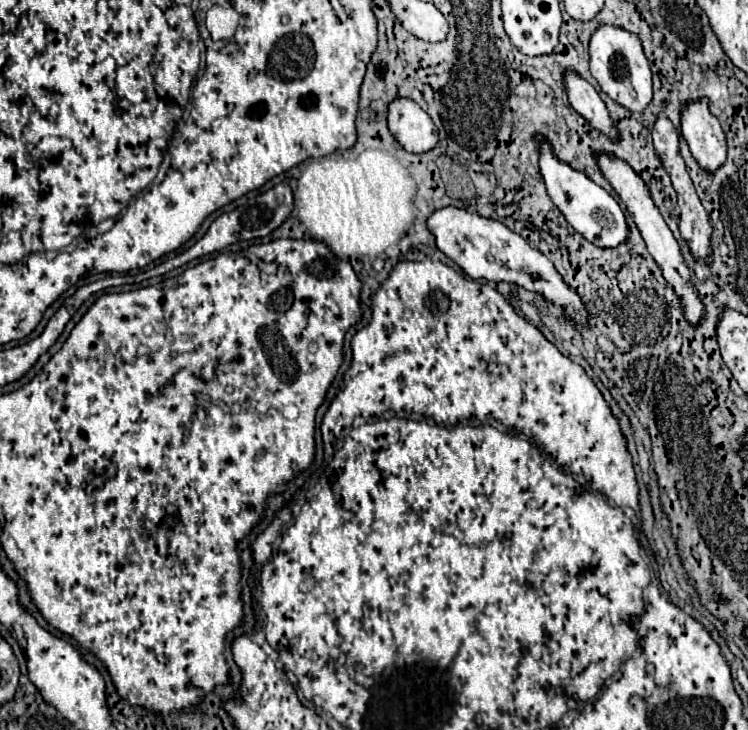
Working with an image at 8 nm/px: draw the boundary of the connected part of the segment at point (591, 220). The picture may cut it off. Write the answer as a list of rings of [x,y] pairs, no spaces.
[[[536,134],[536,140],[538,140],[538,154],[540,154],[538,164],[540,164],[542,180],[546,184],[546,192],[556,204],[556,208],[566,216],[568,224],[596,246],[614,248],[622,244],[628,238],[628,226],[626,226],[626,220],[624,220],[624,214],[618,202],[604,188],[594,184],[584,172],[578,172],[570,168],[568,164],[560,162],[554,154],[552,144],[544,136]]]

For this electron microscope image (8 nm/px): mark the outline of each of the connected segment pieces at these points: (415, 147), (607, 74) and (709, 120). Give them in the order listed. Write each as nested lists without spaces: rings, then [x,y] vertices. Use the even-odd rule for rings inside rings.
[[[396,98],[388,106],[388,130],[406,152],[428,152],[438,144],[432,118],[410,98]]]
[[[598,26],[590,38],[590,72],[612,100],[632,112],[642,112],[652,100],[652,72],[640,38],[618,26]]]
[[[708,98],[690,100],[680,114],[680,132],[698,164],[714,172],[726,162],[726,136],[718,118],[708,110]]]

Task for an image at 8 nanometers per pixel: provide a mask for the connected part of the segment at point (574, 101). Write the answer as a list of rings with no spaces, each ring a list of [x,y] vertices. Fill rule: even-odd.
[[[566,68],[566,72],[564,72],[564,90],[568,94],[570,106],[578,114],[582,114],[596,130],[608,134],[614,140],[618,138],[618,132],[612,126],[612,120],[608,116],[606,104],[602,102],[600,94],[594,90],[594,86],[588,80],[584,80],[578,72]]]

